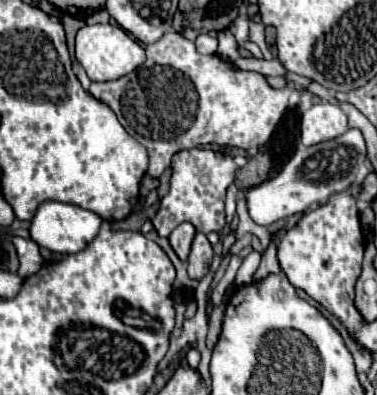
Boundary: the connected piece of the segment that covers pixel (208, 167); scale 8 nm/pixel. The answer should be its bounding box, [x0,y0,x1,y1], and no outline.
[153,149,239,237]

